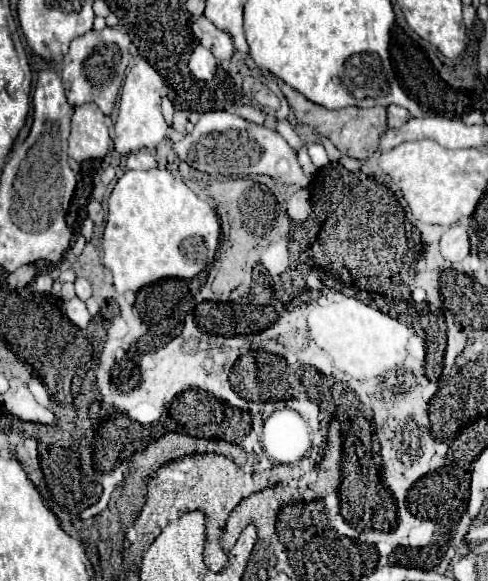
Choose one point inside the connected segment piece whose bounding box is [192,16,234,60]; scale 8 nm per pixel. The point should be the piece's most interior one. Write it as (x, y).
(218, 42)

